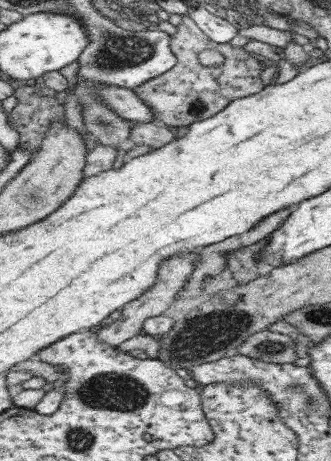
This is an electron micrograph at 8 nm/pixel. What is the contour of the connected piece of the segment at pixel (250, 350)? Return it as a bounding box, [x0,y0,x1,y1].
[237,329,298,364]

